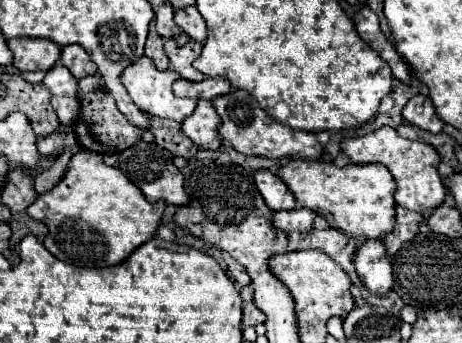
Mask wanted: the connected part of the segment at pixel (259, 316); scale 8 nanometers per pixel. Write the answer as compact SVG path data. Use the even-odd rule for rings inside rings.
M248 301L248 303L244 303L244 309L242 309L242 325L246 327L246 325L258 325L258 323L262 323L266 317L264 317L264 313L254 305L254 301Z

